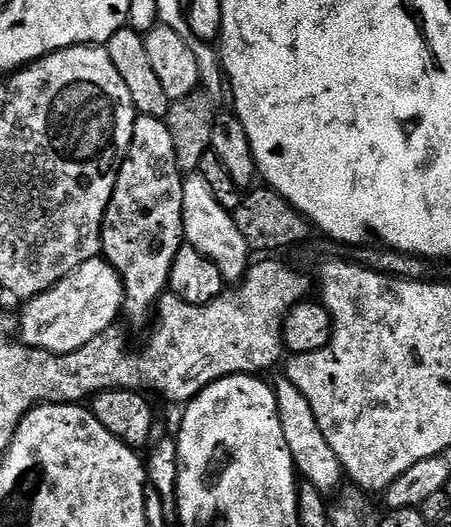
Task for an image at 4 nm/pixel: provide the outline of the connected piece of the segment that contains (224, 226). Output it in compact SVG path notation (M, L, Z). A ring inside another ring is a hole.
M188 174L184 178L182 190L182 222L184 223L184 239L187 247L198 250L198 254L206 254L218 270L222 270L222 278L226 282L239 282L250 267L250 249L246 238L242 238L242 230L238 230L236 217L214 199L214 190L210 190L210 182L199 174Z

